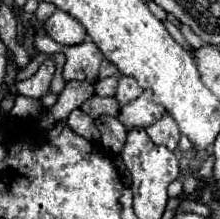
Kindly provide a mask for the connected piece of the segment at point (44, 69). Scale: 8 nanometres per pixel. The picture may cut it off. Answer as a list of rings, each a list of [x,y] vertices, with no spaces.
[[[47,59],[31,79],[25,79],[25,81],[17,83],[17,93],[39,99],[45,93],[49,93],[49,85],[51,85],[53,75],[55,75],[55,61]]]

